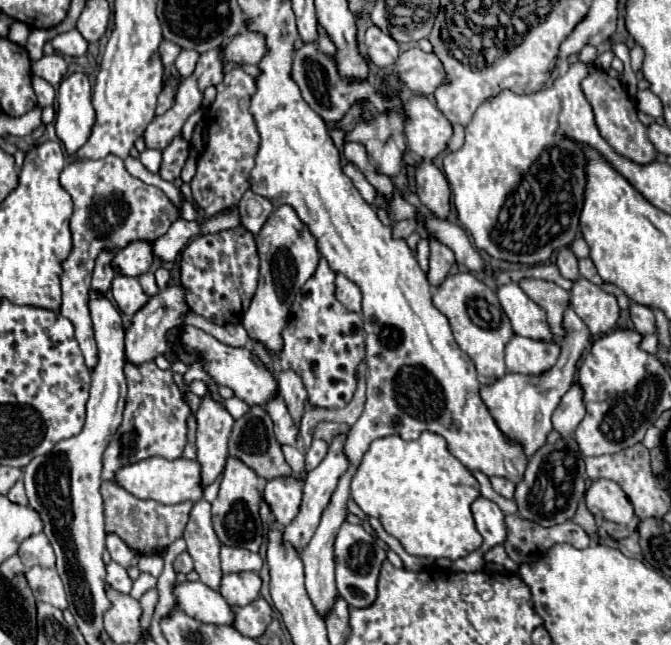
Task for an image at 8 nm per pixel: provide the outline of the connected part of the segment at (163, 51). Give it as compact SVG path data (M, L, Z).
M164 40L162 44L160 44L160 56L162 56L162 64L166 66L166 68L170 68L172 64L174 64L174 60L176 60L176 56L180 54L180 46L176 46L176 44L172 44L172 42L168 42L168 40Z

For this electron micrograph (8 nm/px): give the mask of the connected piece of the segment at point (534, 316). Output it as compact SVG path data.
M504 284L496 292L502 310L512 322L512 328L518 336L528 336L536 340L552 340L552 332L546 322L546 314L538 308L518 284Z

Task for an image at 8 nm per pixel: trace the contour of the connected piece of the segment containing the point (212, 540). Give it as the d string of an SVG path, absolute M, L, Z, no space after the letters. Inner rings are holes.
M200 500L192 506L184 540L200 582L212 590L218 590L224 576L220 570L220 540L212 528L212 512L206 500Z

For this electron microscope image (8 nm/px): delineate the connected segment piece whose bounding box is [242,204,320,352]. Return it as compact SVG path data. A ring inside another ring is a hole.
M286 204L278 206L268 216L266 224L256 234L256 244L258 244L258 258L260 258L260 278L258 278L254 300L242 316L242 324L248 330L252 340L262 342L270 352L278 352L282 348L280 332L286 326L290 304L294 302L294 296L302 288L302 284L314 274L320 256L316 250L314 236L302 224L294 208Z

